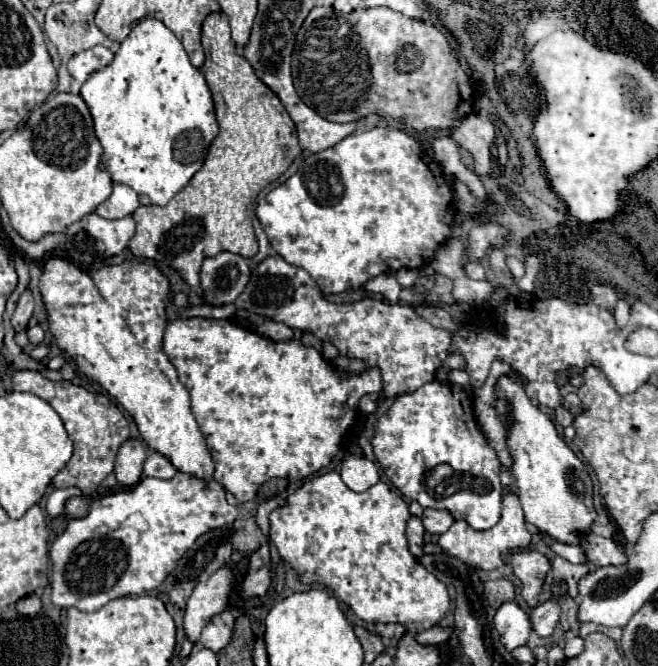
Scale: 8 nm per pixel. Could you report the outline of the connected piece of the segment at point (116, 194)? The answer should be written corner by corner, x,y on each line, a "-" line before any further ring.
113,185
111,197
105,203
101,203
95,213
105,217
105,219
121,219
121,217
131,215
139,205
141,205
139,197
131,187

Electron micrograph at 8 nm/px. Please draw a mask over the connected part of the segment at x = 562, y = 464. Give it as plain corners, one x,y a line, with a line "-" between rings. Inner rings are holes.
501,375
495,387
495,399
505,401
505,433
513,459
511,471
517,483
517,495
525,513
525,521
555,541
577,545
597,513
593,509
593,483
573,449
557,433
551,417
535,407
525,393
523,379
517,375

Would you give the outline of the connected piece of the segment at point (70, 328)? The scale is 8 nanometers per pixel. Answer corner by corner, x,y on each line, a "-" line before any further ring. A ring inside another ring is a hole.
53,257
45,261
43,275
39,279
43,303
49,313
49,331
57,339
57,345
75,359
81,373
97,381
109,395
113,395
125,411
137,423
137,429
149,449
165,455
177,471
189,473
205,483
213,479
213,459
199,431
199,425
189,409
189,391
177,379
177,371
161,349
163,331
167,325
165,303
169,299
169,281
153,265
141,261
127,261
121,265
105,265
103,269
89,273
79,271
73,263

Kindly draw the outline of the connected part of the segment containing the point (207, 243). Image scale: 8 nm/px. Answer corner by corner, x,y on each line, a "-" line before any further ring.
211,13
203,21
201,45
205,49
201,73
215,103
219,135
213,139
203,167
183,191
165,207
147,205
133,213
137,233
129,241
129,249
135,257
151,259
157,265
179,271
193,291
199,291
199,273
205,257
219,255
221,251
237,253
245,259
257,255
257,239
251,225
257,195
279,179
302,151
295,123
285,107
277,95
257,79
247,59
237,53
225,13

